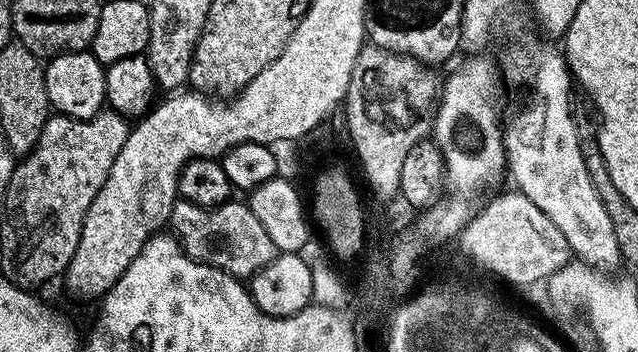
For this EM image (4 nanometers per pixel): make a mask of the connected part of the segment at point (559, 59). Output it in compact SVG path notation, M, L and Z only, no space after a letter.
M522 36L502 48L502 66L500 72L510 84L527 84L532 91L526 96L526 105L507 119L504 124L502 141L506 147L506 172L514 179L513 187L528 198L528 202L536 202L552 222L556 222L556 230L564 234L568 246L581 263L591 266L619 263L616 230L612 230L612 221L608 219L608 210L604 210L604 202L600 202L600 194L596 194L596 186L592 186L592 178L588 178L588 166L584 166L584 154L580 154L580 142L576 134L576 116L570 113L570 84L572 77L566 66L565 55L558 52L550 44L541 44L534 36Z

